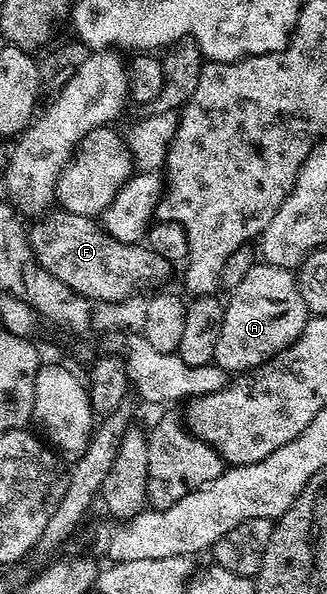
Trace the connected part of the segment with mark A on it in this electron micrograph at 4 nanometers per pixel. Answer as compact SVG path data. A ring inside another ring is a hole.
M268 263L254 264L243 283L228 294L213 361L226 371L254 369L288 347L303 331L310 316L297 285L291 280L290 270Z

